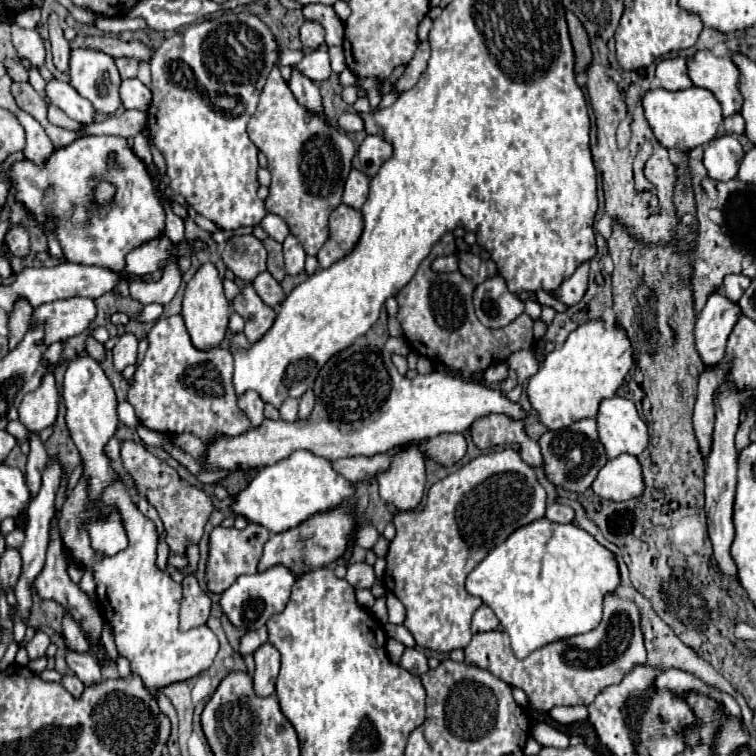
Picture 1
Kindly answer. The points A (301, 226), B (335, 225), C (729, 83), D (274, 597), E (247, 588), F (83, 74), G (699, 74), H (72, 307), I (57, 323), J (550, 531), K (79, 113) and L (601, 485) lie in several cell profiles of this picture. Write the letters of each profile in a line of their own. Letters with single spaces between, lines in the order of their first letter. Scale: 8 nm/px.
A
B
C G
D E
F
H I
J
K
L

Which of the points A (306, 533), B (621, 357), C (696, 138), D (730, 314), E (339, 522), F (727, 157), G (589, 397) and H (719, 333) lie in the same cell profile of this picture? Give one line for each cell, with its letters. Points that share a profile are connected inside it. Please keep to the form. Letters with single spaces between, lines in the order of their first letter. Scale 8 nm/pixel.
A E
B G
C
D H
F

